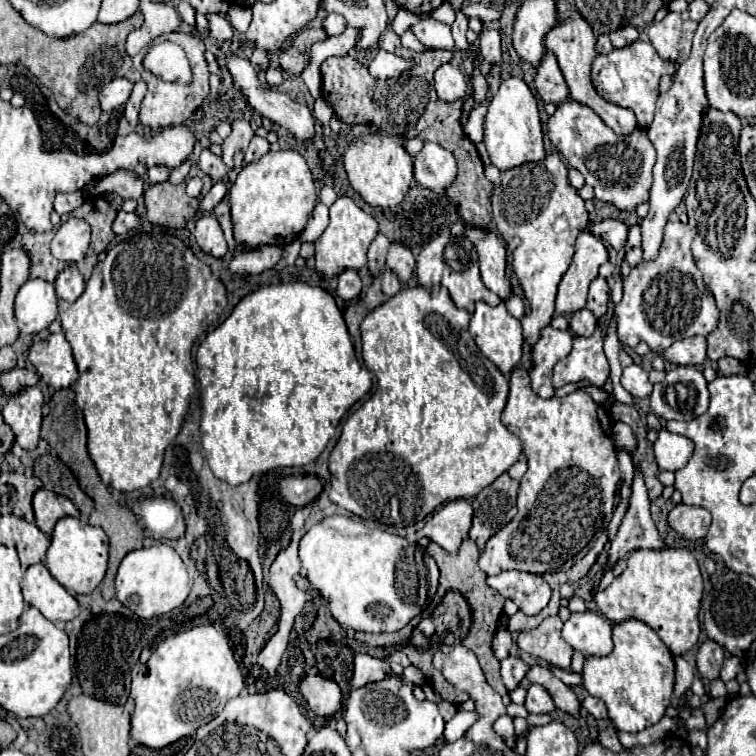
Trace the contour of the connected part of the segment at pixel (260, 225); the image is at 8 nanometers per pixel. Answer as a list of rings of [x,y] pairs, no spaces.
[[[268,151],[260,161],[244,165],[244,169],[238,173],[236,181],[230,185],[230,207],[232,207],[232,223],[234,223],[234,237],[240,243],[246,243],[248,247],[260,247],[260,245],[288,245],[292,243],[300,231],[304,229],[314,205],[316,205],[316,189],[314,179],[308,169],[306,159],[298,151]]]

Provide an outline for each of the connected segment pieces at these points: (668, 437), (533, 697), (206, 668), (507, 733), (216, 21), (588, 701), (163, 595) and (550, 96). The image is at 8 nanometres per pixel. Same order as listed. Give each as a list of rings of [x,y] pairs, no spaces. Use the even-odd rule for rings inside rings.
[[[660,429],[658,441],[654,443],[654,455],[664,471],[682,469],[692,457],[692,441],[688,437],[680,437],[678,433],[670,433],[668,429]]]
[[[530,685],[530,691],[526,695],[526,709],[528,713],[552,713],[556,707],[542,685]]]
[[[198,625],[178,633],[156,647],[144,671],[132,681],[130,695],[136,707],[130,735],[140,745],[162,749],[210,723],[222,713],[226,701],[236,697],[244,686],[245,678],[234,659],[226,631],[214,625]]]
[[[508,715],[498,717],[498,719],[496,719],[496,723],[494,723],[494,731],[496,731],[502,739],[512,739],[512,735],[514,735],[512,717],[508,717]]]
[[[206,15],[208,25],[210,25],[210,35],[218,41],[230,41],[234,35],[234,29],[230,25],[230,21],[222,15]]]
[[[588,695],[584,701],[582,701],[582,707],[594,717],[594,719],[608,719],[608,709],[606,709],[606,705],[604,705],[604,701],[600,701],[600,699],[596,699],[596,697],[592,697],[592,695]]]
[[[160,543],[138,551],[130,551],[118,567],[116,599],[138,617],[150,619],[170,613],[172,609],[180,607],[186,601],[188,593],[190,593],[190,579],[186,573],[186,565],[170,545]]]
[[[550,51],[542,59],[542,63],[538,65],[534,85],[536,85],[538,95],[544,99],[544,103],[558,105],[558,103],[562,103],[562,101],[566,101],[570,97],[568,85],[566,85],[564,77],[562,77],[562,71],[558,67],[558,61]]]

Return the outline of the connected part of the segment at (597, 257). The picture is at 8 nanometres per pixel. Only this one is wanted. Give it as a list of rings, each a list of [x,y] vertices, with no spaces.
[[[582,231],[576,239],[574,259],[558,285],[558,295],[556,295],[558,313],[572,315],[574,311],[584,309],[588,287],[596,279],[600,265],[606,261],[608,261],[608,249],[604,241],[588,231]]]

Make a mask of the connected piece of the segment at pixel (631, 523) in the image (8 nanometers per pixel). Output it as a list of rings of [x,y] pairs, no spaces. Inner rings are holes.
[[[634,467],[634,483],[632,483],[632,497],[630,507],[624,515],[624,521],[618,529],[616,539],[610,543],[608,563],[606,569],[612,569],[618,559],[634,549],[662,549],[666,547],[652,517],[650,517],[650,499],[648,489],[640,473]]]

